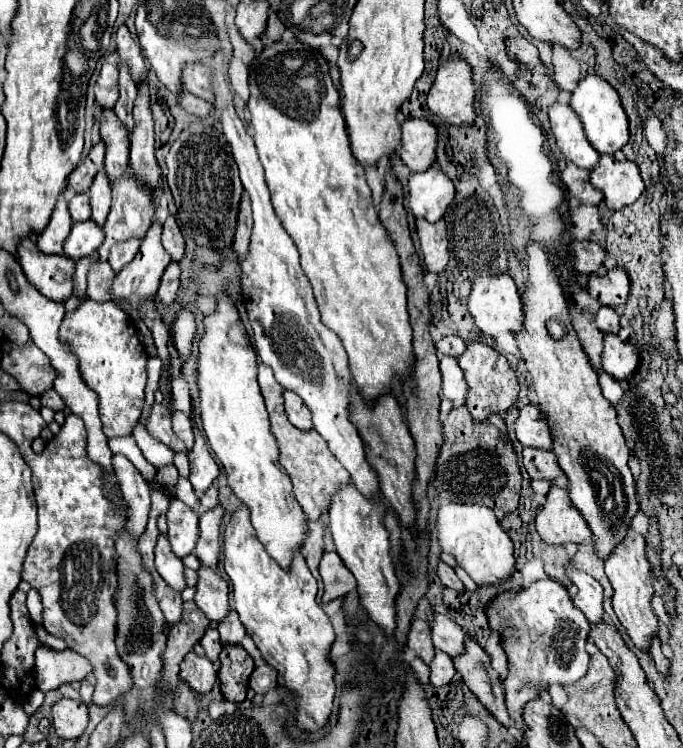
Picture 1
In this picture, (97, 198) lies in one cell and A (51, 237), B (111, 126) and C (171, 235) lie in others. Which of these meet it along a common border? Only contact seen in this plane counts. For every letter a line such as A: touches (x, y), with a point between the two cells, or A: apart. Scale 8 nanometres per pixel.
A: apart
B: touches (107, 176)
C: apart

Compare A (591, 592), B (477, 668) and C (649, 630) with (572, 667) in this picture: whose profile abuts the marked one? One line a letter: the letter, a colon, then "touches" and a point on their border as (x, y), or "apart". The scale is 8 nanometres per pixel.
A: touches (581, 611)
B: touches (506, 704)
C: apart

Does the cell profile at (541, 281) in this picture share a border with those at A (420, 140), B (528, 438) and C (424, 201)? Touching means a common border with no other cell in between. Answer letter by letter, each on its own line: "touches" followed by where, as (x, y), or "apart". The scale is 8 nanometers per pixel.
A: apart
B: touches (547, 422)
C: apart

